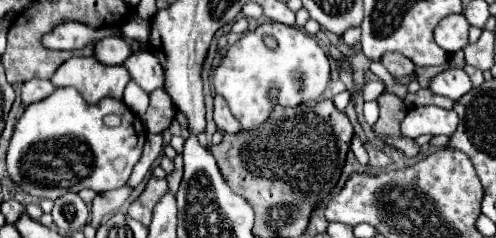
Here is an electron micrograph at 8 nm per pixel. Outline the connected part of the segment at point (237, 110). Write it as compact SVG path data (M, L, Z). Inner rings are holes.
M266 22L256 30L246 32L236 44L226 50L220 64L214 68L214 92L226 100L244 130L254 130L268 120L274 108L274 104L270 102L272 88L278 88L280 106L298 106L316 102L326 90L328 80L330 62L316 40L298 28L278 22ZM266 36L272 36L276 40L274 50L264 44Z

